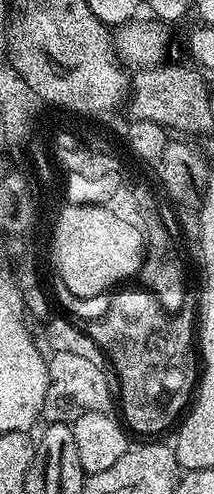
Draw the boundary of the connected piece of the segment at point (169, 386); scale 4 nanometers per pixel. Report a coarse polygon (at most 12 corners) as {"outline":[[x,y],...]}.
{"outline":[[116,289],[83,324],[127,430],[160,437],[194,395],[194,319]]}

